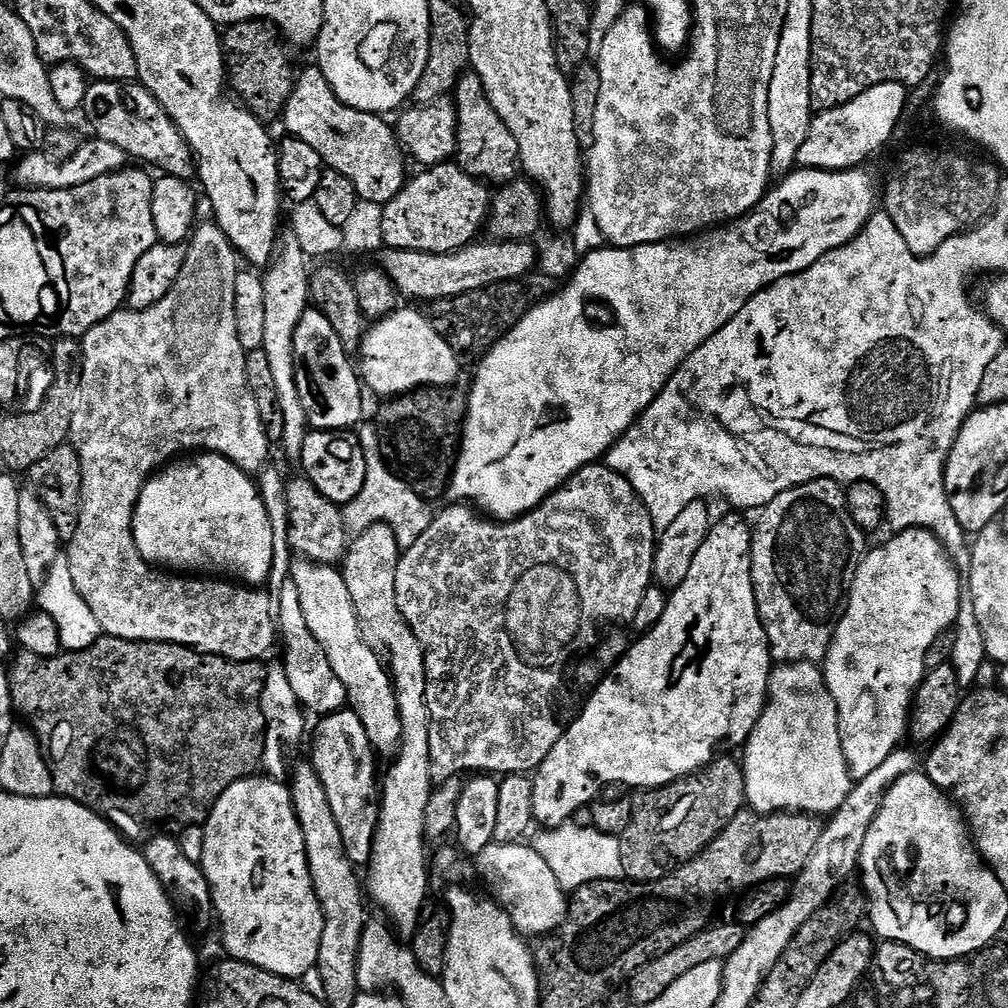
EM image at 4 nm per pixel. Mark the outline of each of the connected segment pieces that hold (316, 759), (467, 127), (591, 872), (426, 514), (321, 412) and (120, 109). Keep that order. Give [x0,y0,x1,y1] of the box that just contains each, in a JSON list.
[[310,710,382,866],[454,71,521,186],[532,820,625,892],[343,467,434,550],[294,312,364,429],[82,80,194,181]]

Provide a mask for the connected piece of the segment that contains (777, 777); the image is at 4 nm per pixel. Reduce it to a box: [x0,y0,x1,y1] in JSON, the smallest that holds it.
[742,660,854,818]

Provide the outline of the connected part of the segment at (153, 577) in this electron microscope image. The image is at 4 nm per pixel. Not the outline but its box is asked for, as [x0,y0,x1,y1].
[66,222,278,660]

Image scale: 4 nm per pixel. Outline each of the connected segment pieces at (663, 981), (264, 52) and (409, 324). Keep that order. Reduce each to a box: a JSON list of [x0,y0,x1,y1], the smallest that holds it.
[[626,922,745,1006],[222,20,294,122],[358,306,461,398]]

